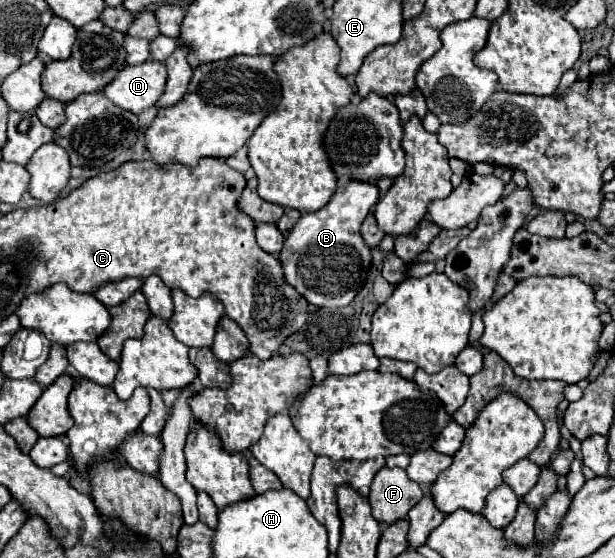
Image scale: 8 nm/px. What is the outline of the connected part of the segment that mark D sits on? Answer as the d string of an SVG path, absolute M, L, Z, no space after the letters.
M154 59L140 65L128 65L118 73L114 83L108 83L102 93L118 107L140 113L152 107L166 87L166 67Z

